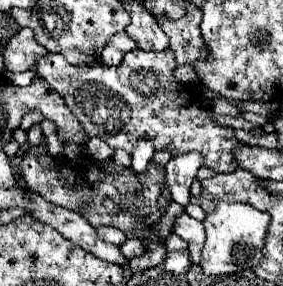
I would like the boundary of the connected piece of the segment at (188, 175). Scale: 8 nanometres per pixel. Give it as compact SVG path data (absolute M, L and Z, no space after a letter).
M188 152L178 154L166 164L166 182L172 192L172 200L186 206L190 202L190 186L196 178L196 172L202 168L204 154Z

